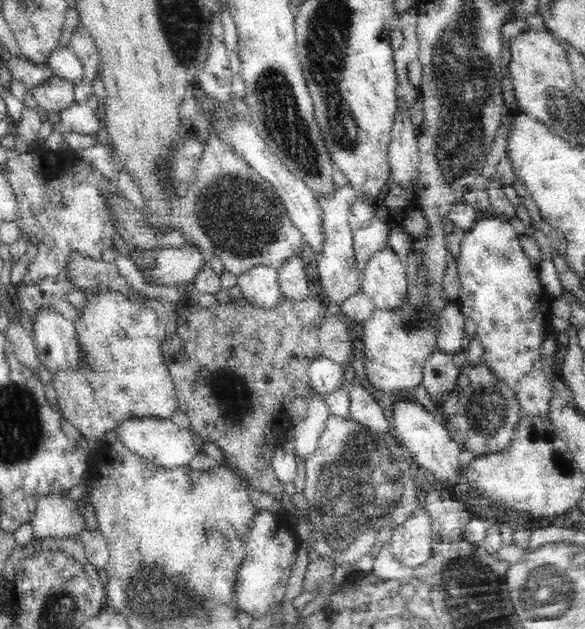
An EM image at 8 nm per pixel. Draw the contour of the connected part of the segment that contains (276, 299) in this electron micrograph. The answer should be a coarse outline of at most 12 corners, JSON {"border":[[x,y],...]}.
{"border":[[252,267],[237,279],[254,307],[273,309],[283,299],[279,270]]}

